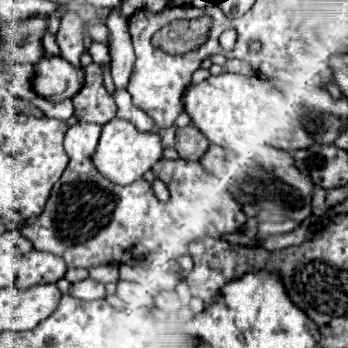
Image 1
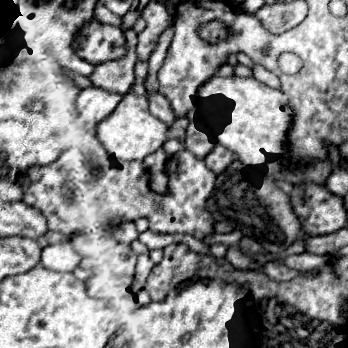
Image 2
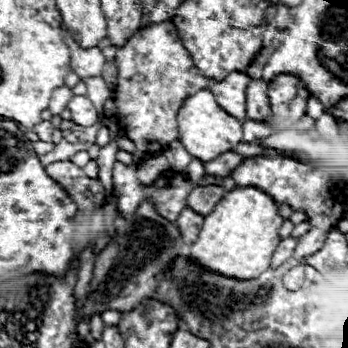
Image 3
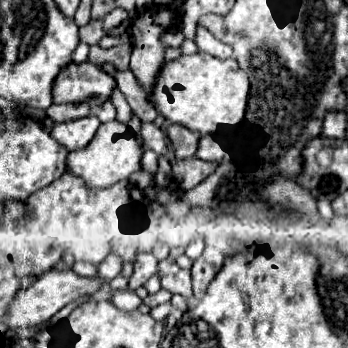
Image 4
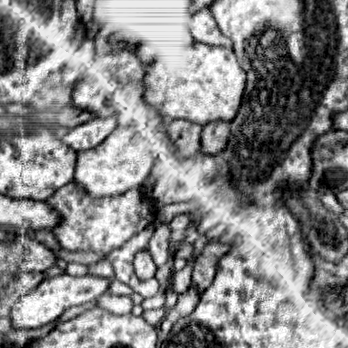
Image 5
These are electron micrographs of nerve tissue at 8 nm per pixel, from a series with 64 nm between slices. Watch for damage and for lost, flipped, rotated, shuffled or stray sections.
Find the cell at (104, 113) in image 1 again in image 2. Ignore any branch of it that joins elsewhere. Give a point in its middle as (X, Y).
(119, 77)

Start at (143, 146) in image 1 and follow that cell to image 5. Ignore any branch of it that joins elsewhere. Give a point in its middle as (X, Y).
(122, 162)

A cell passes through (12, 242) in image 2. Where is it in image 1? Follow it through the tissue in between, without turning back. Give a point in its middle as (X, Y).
(11, 309)

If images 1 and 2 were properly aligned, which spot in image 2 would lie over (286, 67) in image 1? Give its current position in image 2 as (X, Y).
(313, 94)

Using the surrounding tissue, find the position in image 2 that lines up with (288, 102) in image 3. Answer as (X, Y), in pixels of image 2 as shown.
(110, 47)

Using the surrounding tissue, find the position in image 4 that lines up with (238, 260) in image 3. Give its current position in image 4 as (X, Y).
(237, 94)

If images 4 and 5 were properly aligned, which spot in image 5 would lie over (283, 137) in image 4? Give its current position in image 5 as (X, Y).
(286, 132)

